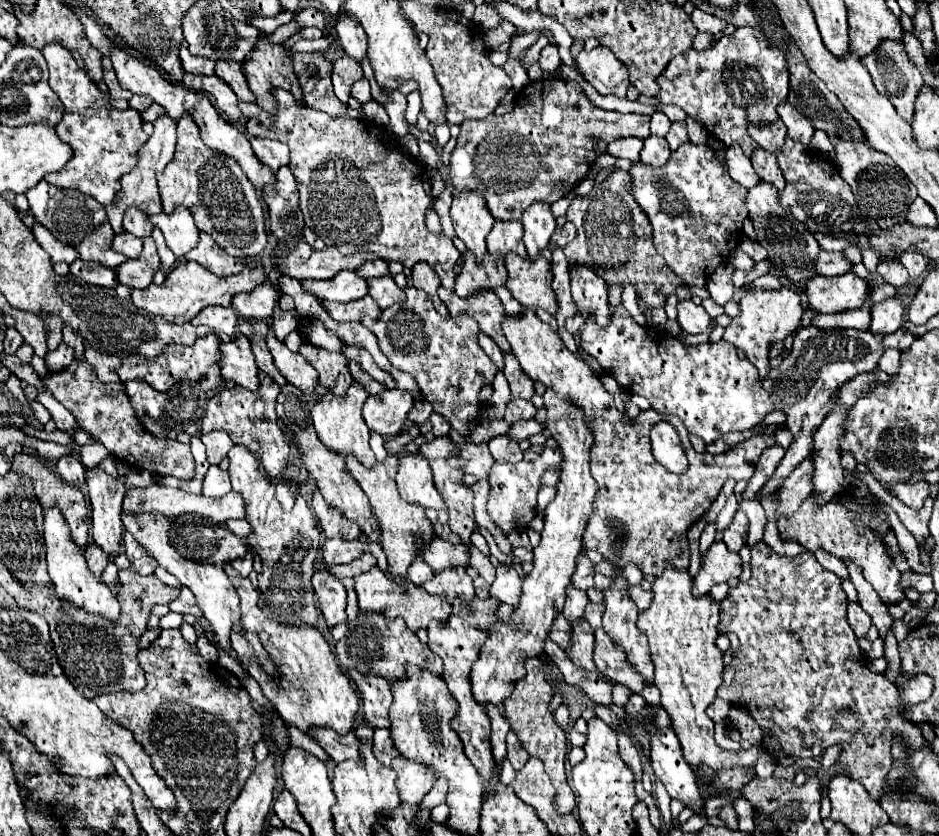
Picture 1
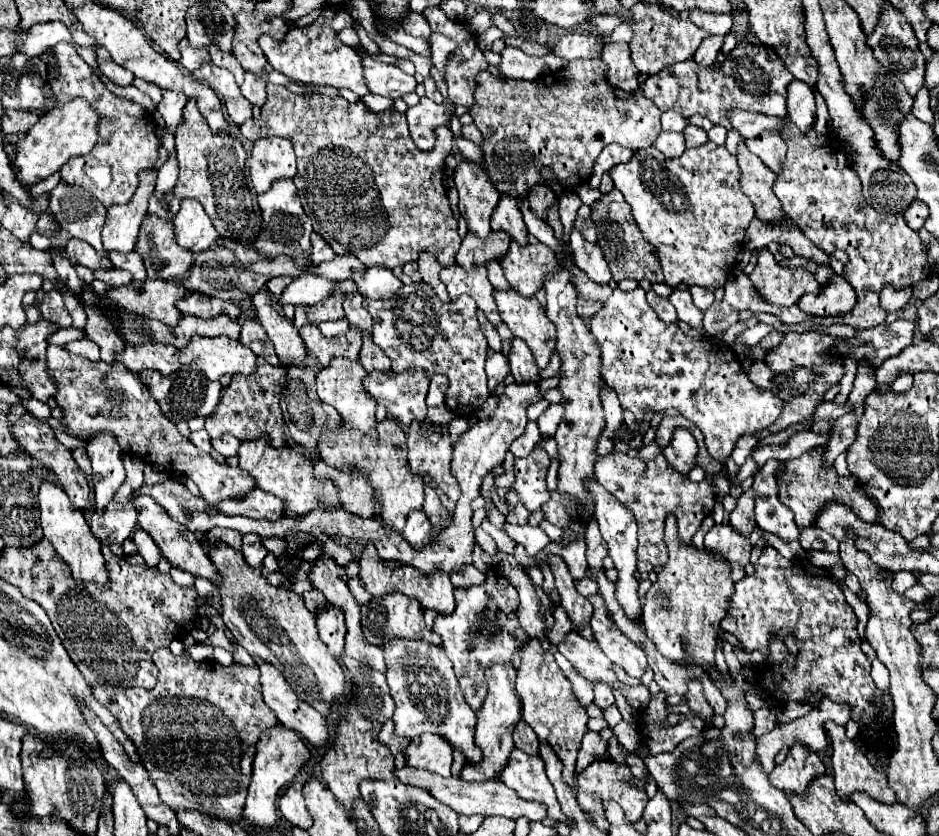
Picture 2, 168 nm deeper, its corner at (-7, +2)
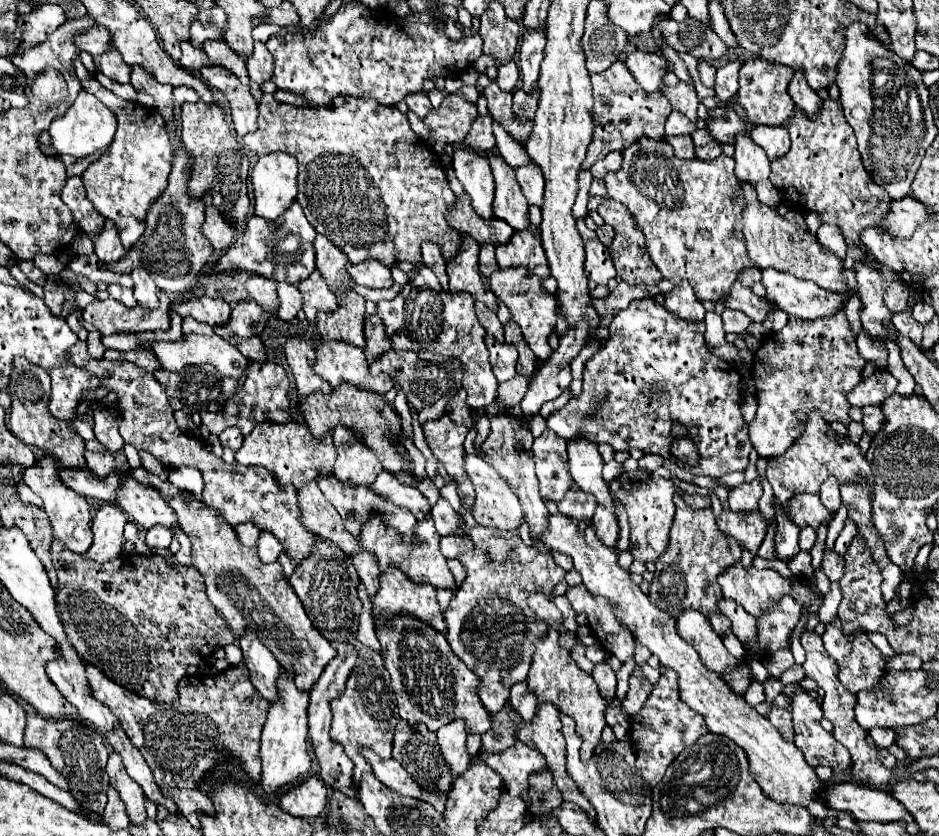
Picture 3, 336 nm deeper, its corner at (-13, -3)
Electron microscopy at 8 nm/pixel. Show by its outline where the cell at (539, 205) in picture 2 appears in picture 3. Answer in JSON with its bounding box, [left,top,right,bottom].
[516,163,544,205]

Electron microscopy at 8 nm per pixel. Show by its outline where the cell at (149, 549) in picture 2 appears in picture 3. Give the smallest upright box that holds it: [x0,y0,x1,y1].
[146,525,172,549]

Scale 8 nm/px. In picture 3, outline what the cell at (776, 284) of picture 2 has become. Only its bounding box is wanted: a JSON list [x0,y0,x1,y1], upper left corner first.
[740,181,850,295]

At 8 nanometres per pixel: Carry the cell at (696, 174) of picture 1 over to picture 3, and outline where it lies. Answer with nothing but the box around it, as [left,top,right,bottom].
[604,137,756,301]

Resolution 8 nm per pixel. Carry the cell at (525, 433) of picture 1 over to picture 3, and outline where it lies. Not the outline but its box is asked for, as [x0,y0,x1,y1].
[548,299,752,477]

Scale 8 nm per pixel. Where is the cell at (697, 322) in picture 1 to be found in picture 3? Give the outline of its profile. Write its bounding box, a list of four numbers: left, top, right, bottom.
[664,283,706,321]

